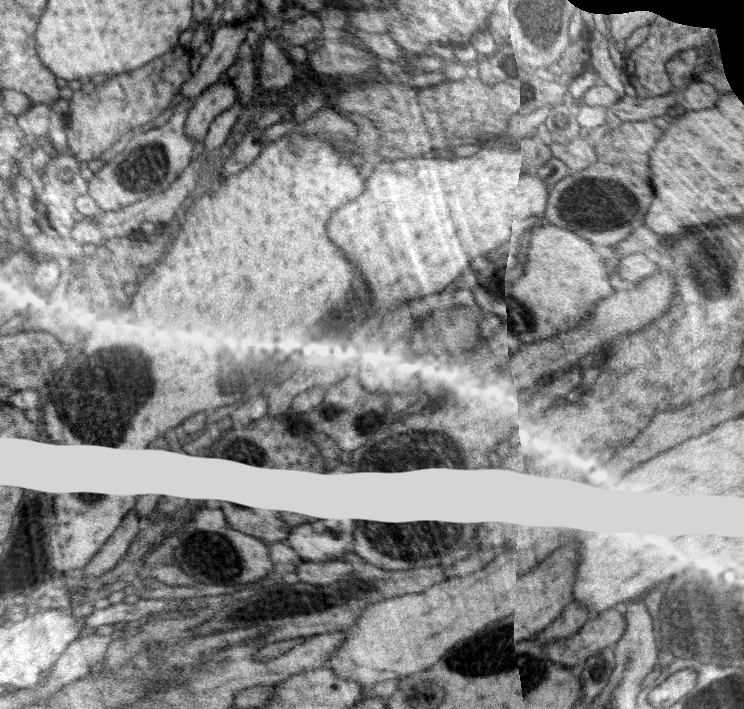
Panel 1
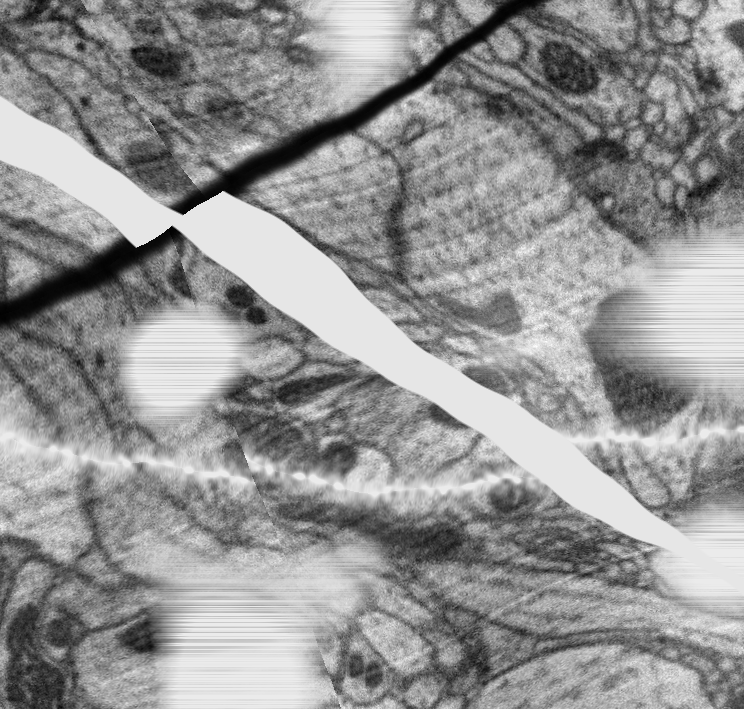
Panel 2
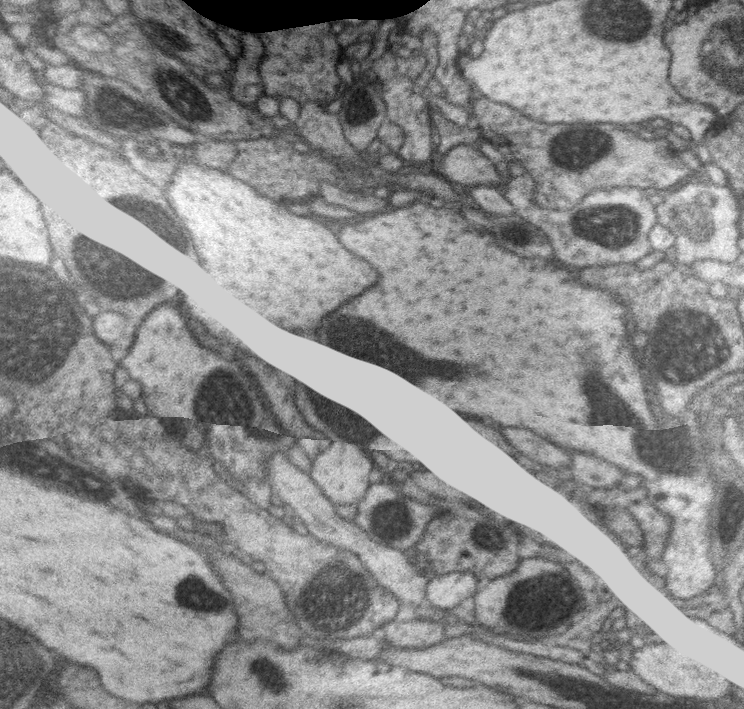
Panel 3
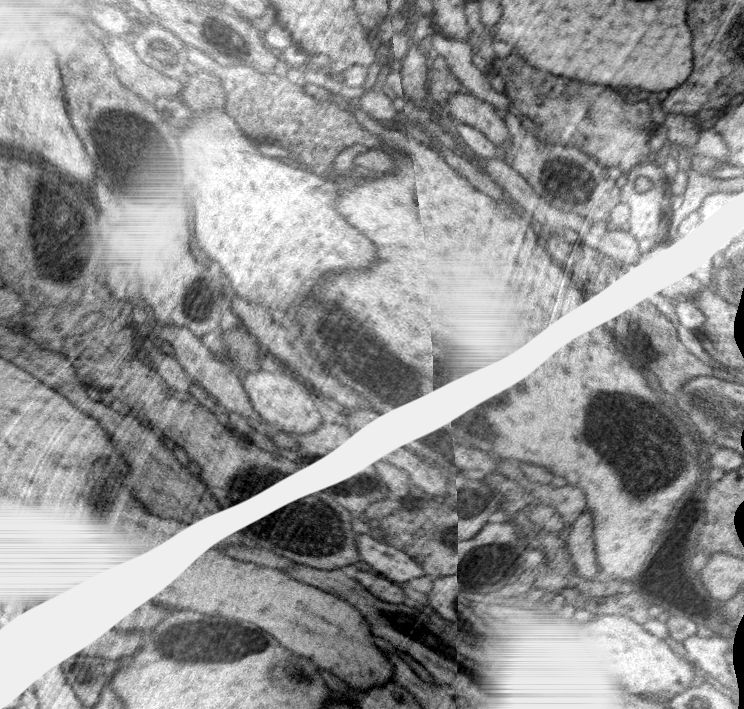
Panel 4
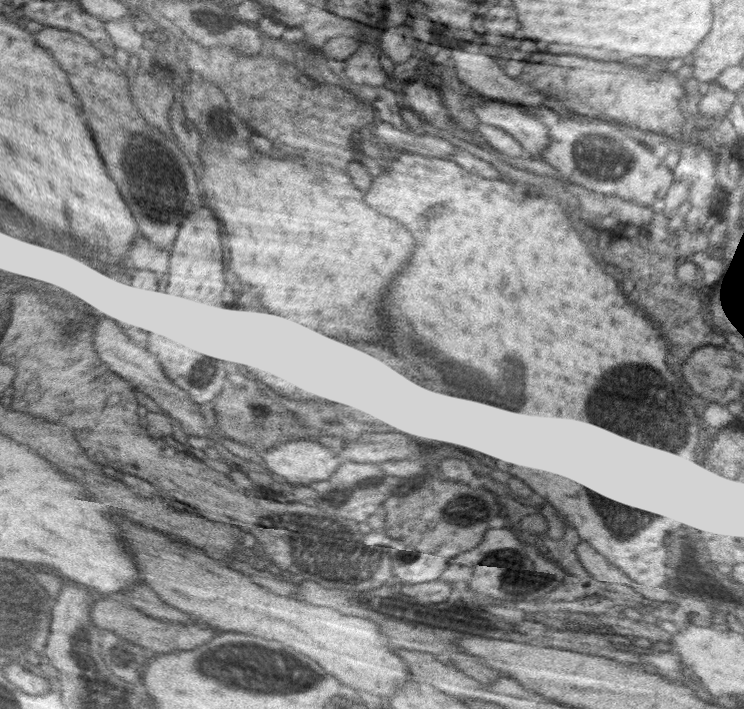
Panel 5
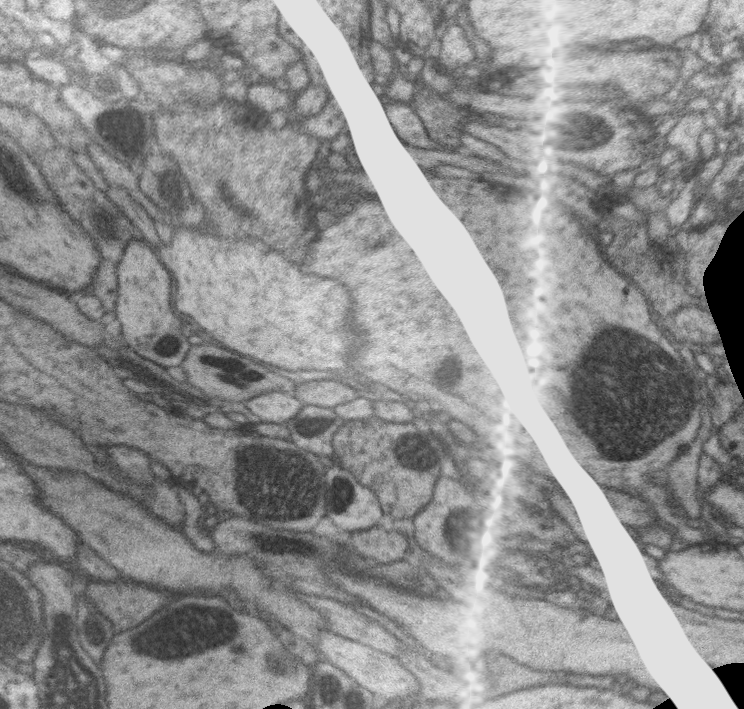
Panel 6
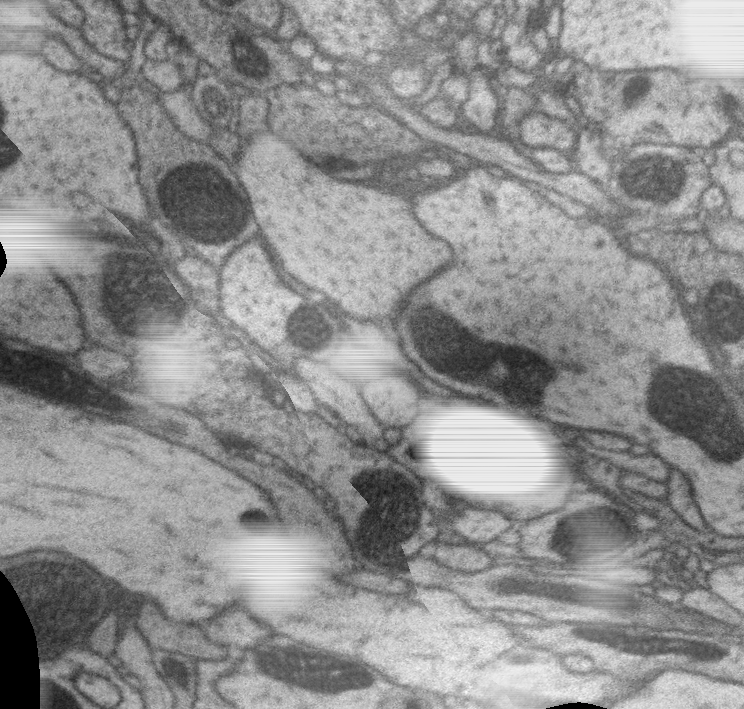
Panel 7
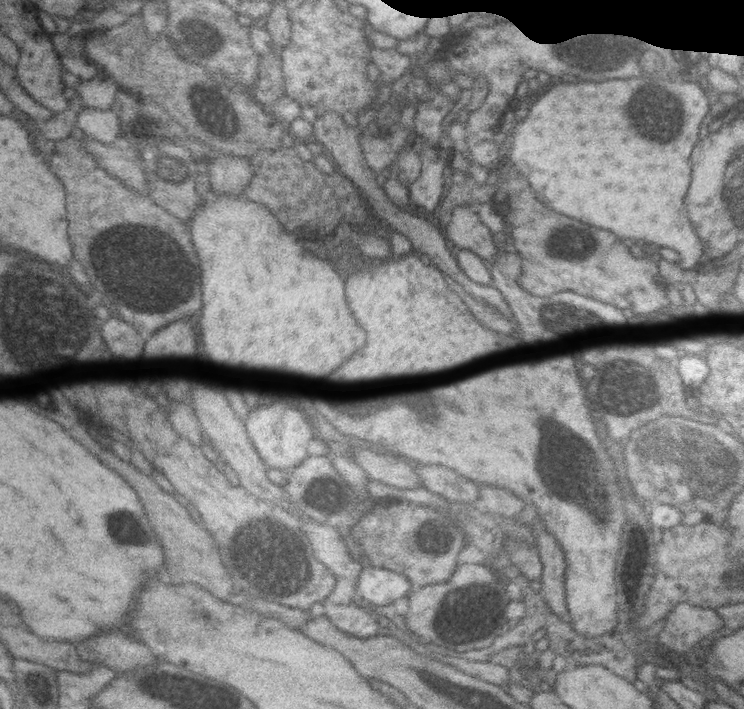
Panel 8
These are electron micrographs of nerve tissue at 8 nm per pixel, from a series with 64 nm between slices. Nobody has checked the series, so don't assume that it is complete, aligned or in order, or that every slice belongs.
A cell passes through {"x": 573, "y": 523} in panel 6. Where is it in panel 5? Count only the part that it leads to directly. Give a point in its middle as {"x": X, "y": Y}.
{"x": 603, "y": 573}

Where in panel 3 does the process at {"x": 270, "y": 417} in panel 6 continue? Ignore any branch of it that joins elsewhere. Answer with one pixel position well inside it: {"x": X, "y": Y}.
{"x": 345, "y": 474}

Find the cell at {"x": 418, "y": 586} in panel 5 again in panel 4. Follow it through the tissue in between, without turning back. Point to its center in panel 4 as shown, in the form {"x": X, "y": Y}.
{"x": 383, "y": 588}

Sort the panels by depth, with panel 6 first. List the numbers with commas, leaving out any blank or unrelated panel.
6, 2, 5, 1, 4, 7, 8, 3

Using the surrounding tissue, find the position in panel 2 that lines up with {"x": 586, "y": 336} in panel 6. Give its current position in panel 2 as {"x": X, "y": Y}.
{"x": 601, "y": 308}

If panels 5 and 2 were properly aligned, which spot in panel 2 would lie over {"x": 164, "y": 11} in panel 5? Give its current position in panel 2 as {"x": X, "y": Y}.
{"x": 150, "y": 2}

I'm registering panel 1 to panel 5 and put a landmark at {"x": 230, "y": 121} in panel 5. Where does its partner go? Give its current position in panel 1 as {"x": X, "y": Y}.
{"x": 502, "y": 141}

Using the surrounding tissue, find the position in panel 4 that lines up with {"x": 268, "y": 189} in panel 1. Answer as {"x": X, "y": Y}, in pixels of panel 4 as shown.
{"x": 444, "y": 199}

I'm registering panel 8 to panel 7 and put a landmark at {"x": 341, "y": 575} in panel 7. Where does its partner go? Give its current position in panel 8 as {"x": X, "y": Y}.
{"x": 212, "y": 593}

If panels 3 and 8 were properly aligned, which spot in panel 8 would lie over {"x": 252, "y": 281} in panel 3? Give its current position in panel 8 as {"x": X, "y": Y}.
{"x": 246, "y": 336}

